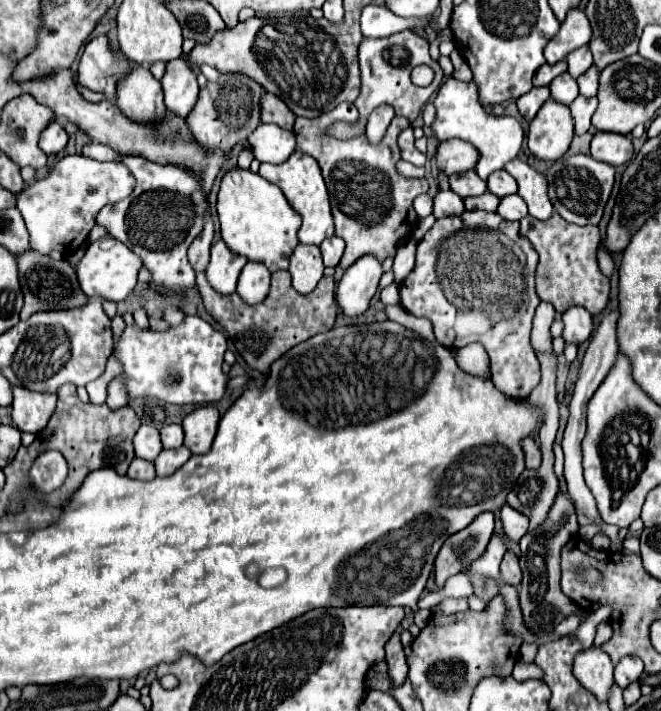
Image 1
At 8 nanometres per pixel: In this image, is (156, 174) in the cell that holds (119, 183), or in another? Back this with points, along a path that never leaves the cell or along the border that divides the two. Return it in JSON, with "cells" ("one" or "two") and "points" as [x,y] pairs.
{"cells":"two","points":[[90,157],[100,162],[121,162],[131,172],[132,178],[135,178],[136,183],[128,197],[116,203],[105,205],[97,216]]}

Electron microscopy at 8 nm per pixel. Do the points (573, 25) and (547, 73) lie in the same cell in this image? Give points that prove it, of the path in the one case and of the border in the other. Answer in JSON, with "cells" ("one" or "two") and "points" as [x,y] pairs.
{"cells":"two","points":[[546,62],[550,63],[551,65],[554,65],[559,61],[566,60]]}

